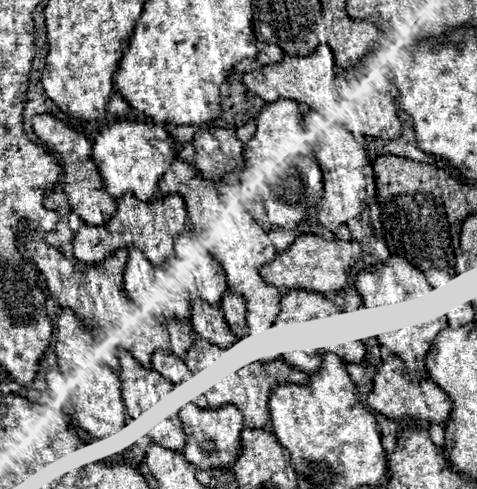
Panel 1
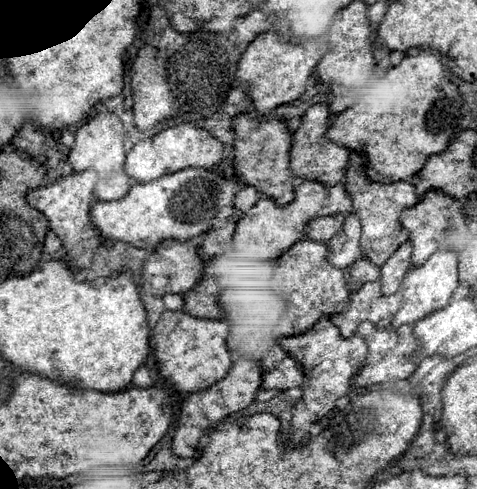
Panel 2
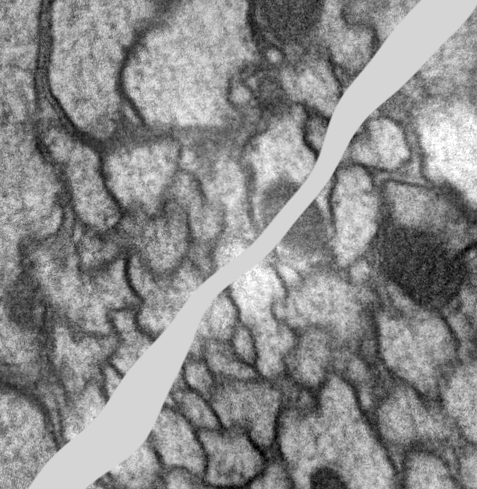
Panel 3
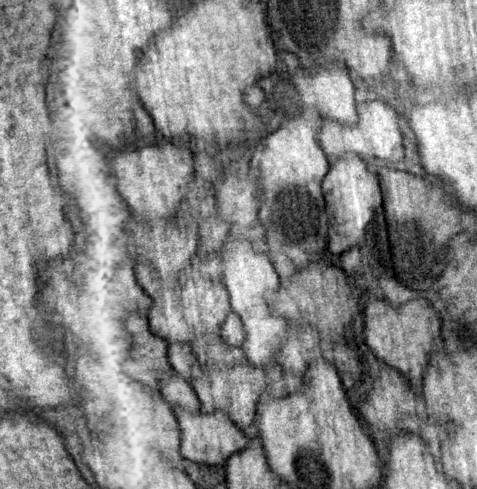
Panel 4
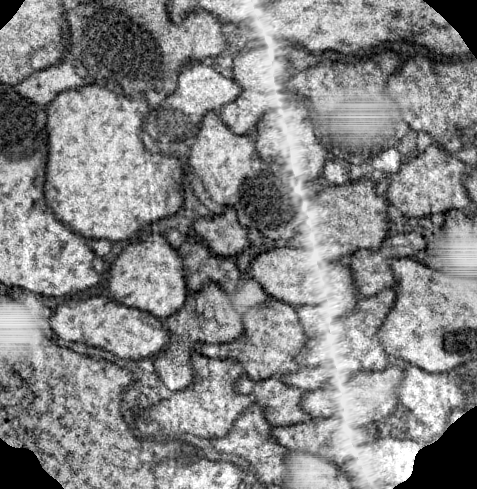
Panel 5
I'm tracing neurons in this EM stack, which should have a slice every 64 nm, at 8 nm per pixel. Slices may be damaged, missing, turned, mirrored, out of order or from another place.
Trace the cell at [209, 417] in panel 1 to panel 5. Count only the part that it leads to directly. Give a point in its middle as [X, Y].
[366, 398]

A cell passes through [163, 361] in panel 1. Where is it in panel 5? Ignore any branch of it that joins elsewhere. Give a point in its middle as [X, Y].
[321, 403]

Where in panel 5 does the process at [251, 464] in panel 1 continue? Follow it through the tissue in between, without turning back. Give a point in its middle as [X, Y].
[431, 397]

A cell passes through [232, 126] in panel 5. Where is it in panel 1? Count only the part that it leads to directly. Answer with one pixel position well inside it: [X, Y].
[367, 112]

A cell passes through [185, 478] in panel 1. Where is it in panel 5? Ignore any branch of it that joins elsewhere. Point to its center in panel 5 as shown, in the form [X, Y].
[389, 460]

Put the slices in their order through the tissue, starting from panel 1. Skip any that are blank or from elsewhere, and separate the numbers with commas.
1, 2, 3, 4, 5

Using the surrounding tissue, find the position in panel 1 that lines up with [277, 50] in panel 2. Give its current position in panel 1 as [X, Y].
[427, 335]

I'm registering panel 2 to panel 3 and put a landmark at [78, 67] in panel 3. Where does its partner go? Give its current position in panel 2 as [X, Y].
[113, 434]

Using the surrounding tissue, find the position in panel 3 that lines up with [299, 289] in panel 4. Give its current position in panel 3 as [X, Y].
[308, 304]

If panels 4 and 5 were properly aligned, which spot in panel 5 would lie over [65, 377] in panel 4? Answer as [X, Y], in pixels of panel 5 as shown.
[215, 464]

